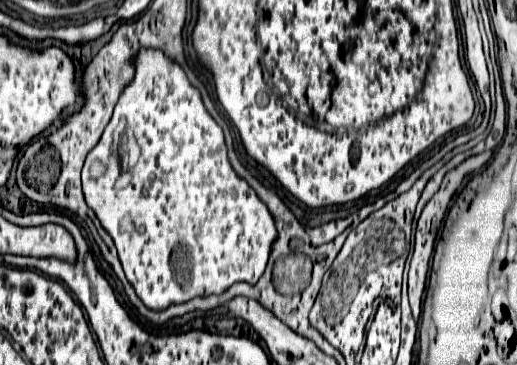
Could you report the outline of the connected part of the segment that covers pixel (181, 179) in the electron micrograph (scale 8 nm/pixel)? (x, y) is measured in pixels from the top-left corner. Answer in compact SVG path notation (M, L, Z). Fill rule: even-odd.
M140 48L132 58L132 64L136 70L134 78L128 86L124 86L118 104L114 106L114 114L100 142L90 150L82 170L86 204L96 212L102 228L112 236L126 280L134 286L144 306L156 312L198 296L222 294L236 282L256 284L266 270L272 242L278 238L274 216L256 192L248 188L248 182L234 172L228 160L224 132L204 108L200 90L190 84L182 66L168 58L162 50L154 48ZM120 122L126 122L134 130L142 150L138 166L144 166L144 170L140 168L140 182L136 182L136 186L114 190L112 180L120 174L120 164L118 156L112 152L112 132L120 126ZM96 158L108 166L108 172L100 180L90 178L90 164Z

